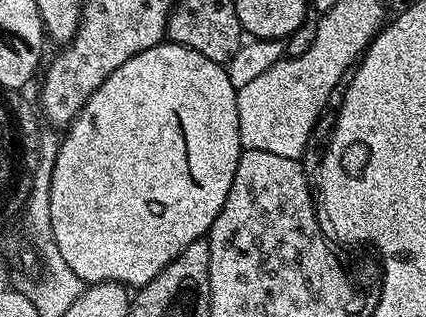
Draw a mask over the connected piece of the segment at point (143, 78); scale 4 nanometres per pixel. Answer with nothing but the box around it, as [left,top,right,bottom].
[49,40,241,288]

